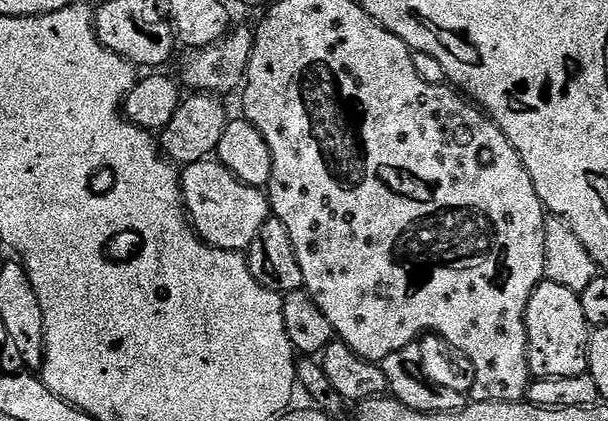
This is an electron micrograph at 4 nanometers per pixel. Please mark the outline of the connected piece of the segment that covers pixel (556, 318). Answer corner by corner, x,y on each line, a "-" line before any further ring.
547,279
536,286
526,307
528,372
533,378
573,377
588,372
588,335
590,326
582,315
580,294

